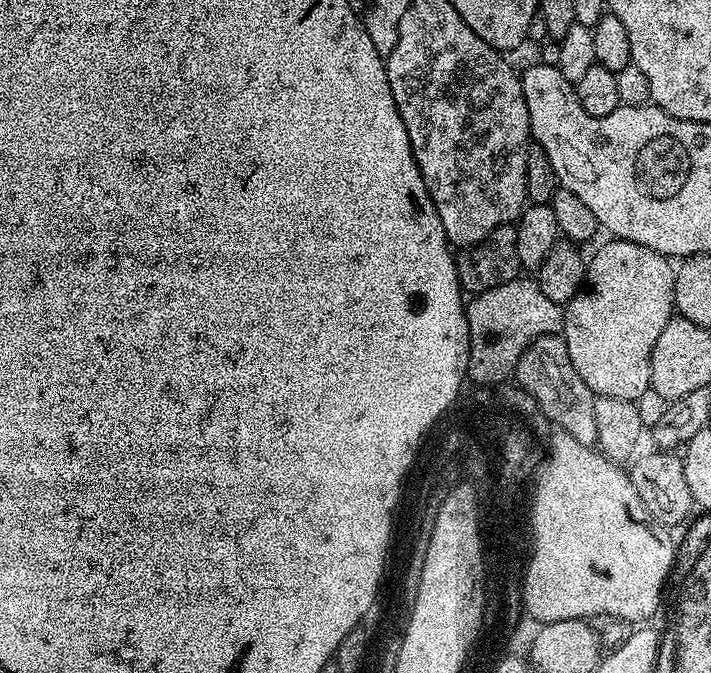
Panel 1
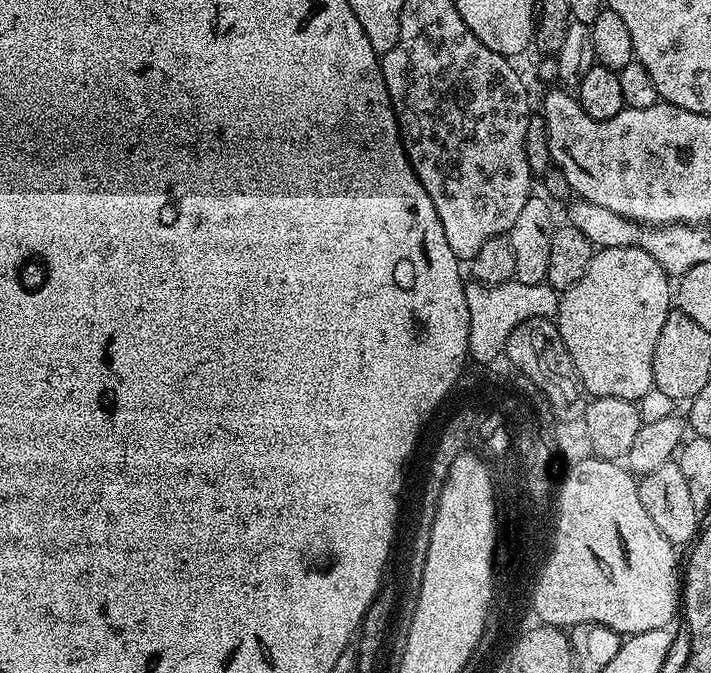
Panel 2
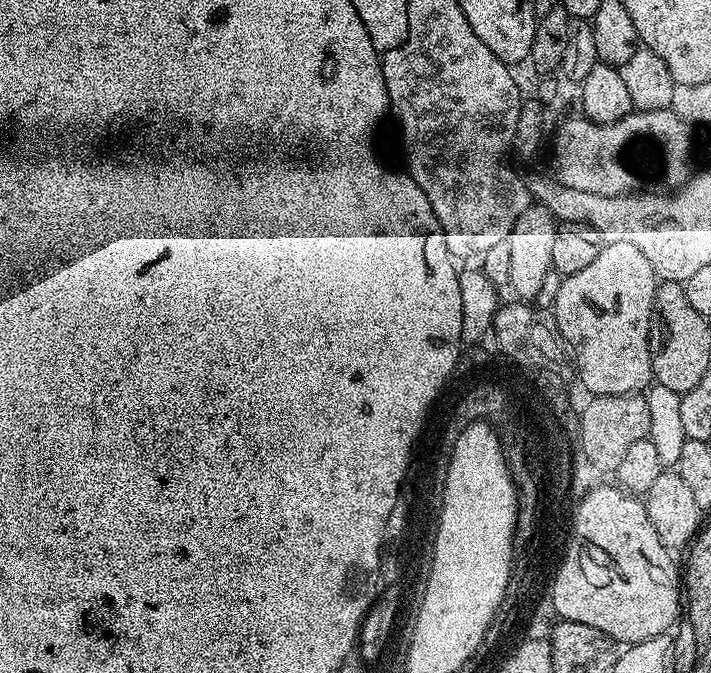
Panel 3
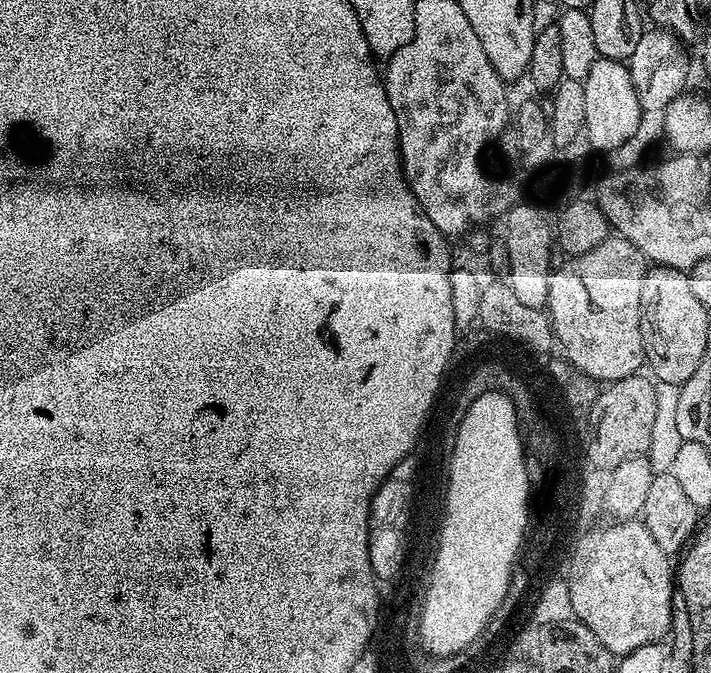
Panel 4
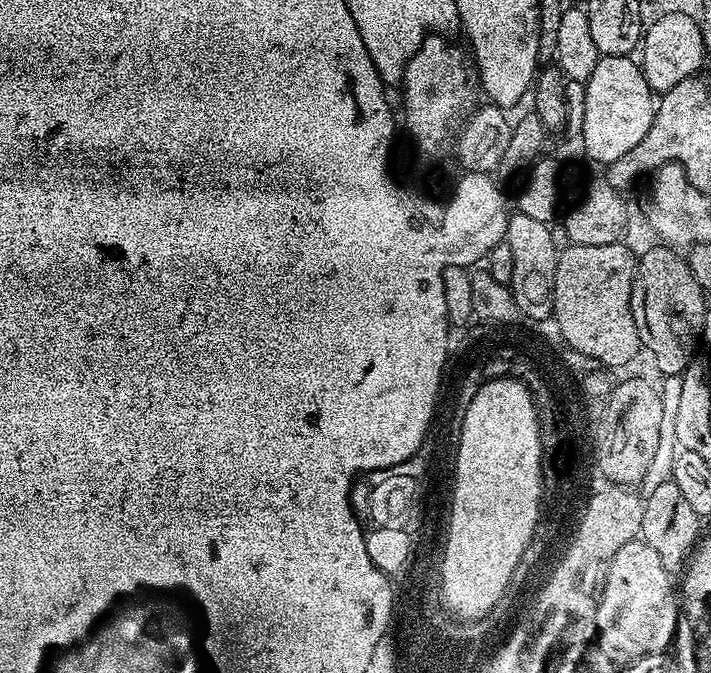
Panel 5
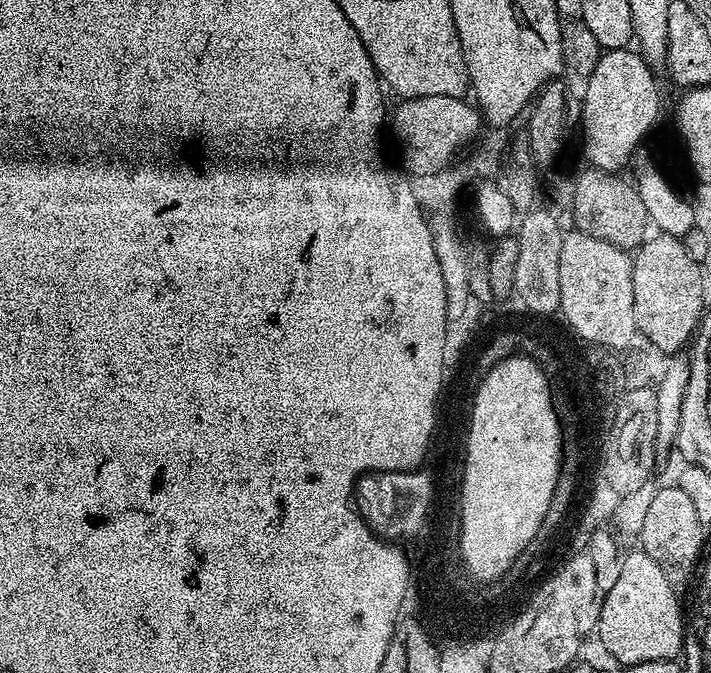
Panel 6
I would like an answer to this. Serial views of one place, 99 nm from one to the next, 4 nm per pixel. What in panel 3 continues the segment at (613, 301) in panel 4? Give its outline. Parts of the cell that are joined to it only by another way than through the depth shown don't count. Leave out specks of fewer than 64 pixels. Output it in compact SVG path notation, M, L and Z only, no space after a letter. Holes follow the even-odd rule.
M627 242L604 244L594 262L561 279L554 301L558 330L575 360L574 372L593 396L643 393L653 383L650 333L657 283L648 259Z

